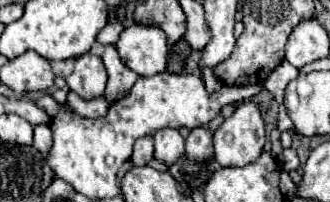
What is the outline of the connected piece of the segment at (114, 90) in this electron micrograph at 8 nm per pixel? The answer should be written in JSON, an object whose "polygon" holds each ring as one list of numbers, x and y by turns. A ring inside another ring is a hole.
{"polygon":[[111,45,105,47,105,53,103,53,101,59,103,59,107,75,109,75,107,89,105,89,105,99,109,103,115,103,115,101,123,99,123,95,127,95,127,91,131,91,131,87,135,85,135,81,139,77,121,63,115,47,111,47]]}

